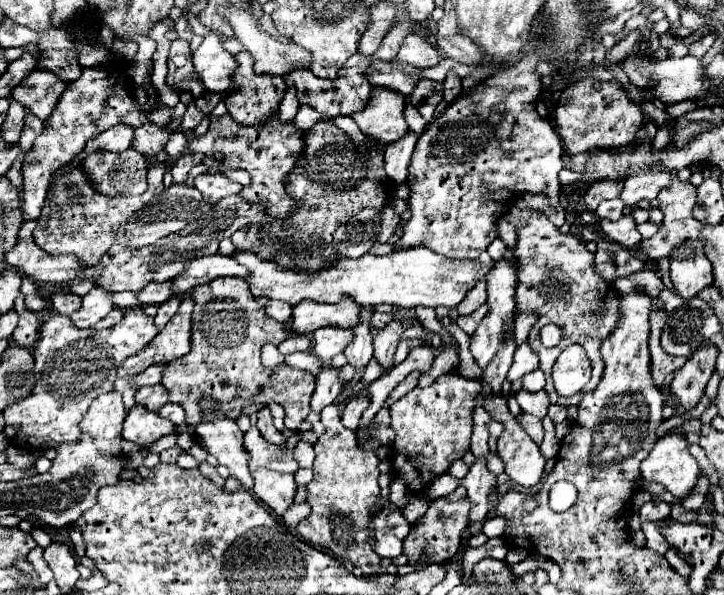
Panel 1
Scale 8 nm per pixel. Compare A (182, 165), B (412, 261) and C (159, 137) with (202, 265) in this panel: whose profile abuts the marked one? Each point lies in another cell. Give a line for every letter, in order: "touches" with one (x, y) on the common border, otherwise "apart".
A: apart
B: touches (240, 264)
C: apart

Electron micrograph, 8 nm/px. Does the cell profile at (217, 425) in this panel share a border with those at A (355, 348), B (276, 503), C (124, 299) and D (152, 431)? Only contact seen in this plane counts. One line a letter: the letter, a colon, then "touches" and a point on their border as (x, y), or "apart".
A: apart
B: touches (252, 480)
C: apart
D: apart

